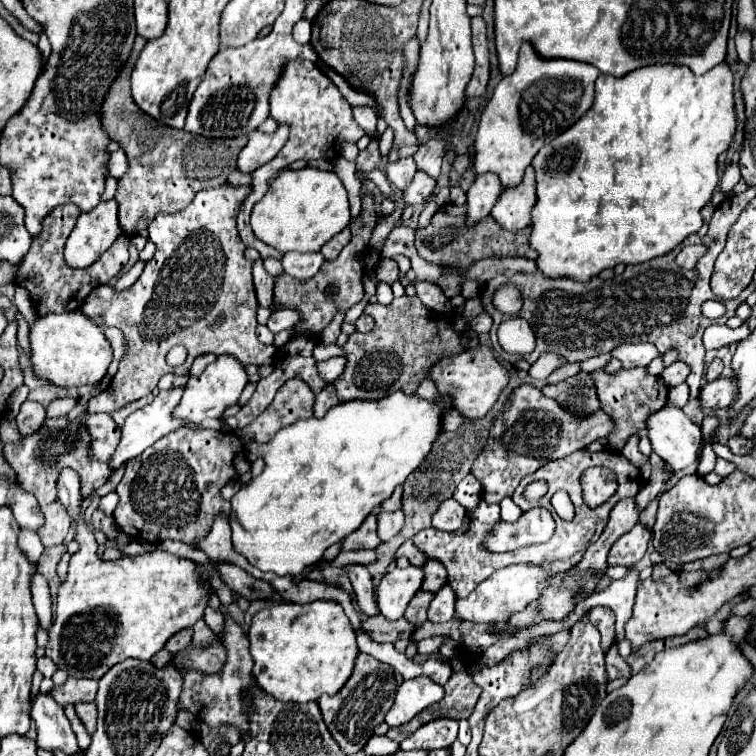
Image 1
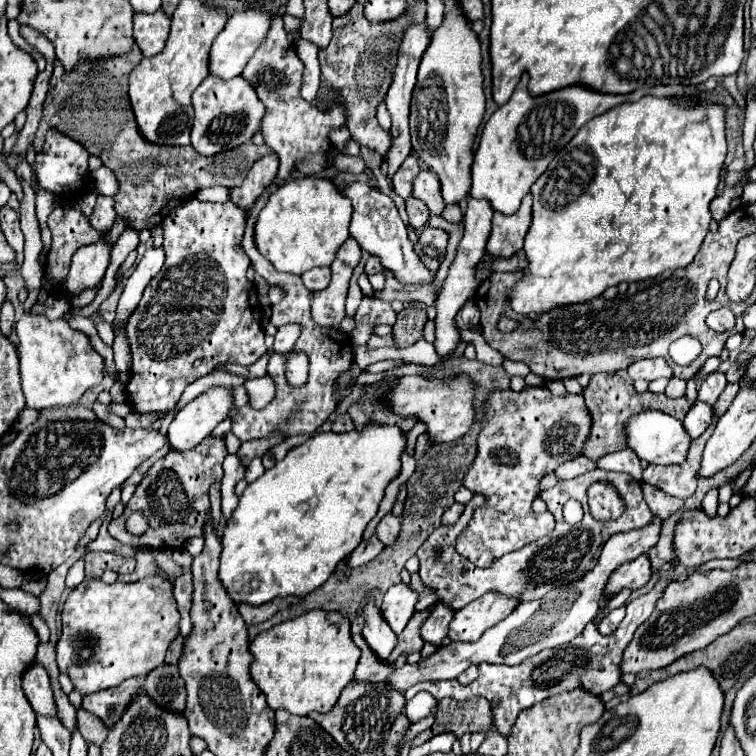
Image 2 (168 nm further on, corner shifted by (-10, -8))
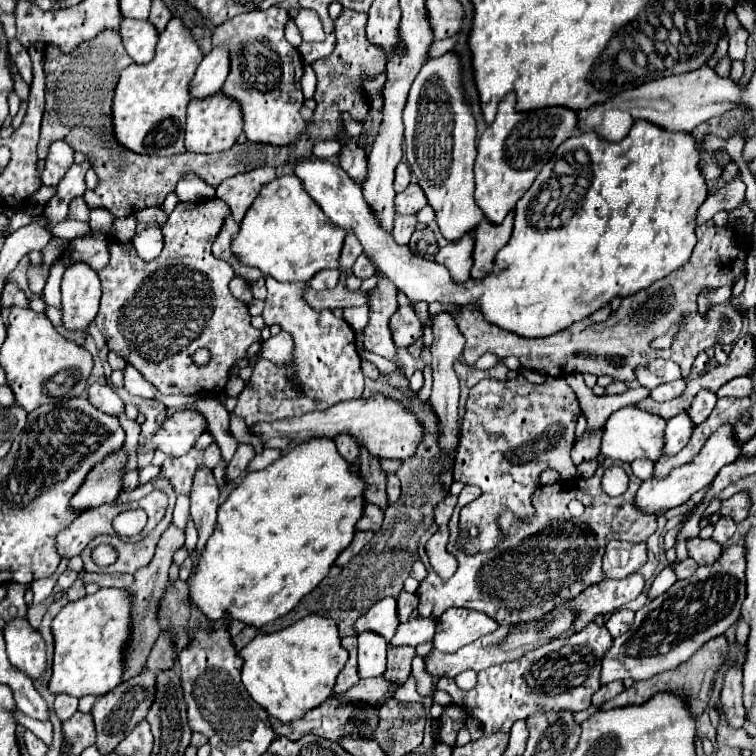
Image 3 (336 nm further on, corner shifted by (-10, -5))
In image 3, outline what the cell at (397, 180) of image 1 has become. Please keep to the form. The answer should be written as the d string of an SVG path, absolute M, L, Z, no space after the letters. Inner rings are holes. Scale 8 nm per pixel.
M400 162L398 166L396 166L396 180L394 180L394 190L396 192L402 192L408 184L410 184L410 180L412 180L412 174L410 174L410 168L404 164L404 162Z

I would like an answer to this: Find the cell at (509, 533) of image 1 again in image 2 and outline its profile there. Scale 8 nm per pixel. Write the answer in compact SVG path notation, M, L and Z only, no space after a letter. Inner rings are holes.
M524 387L520 393L508 389L508 391L496 391L488 399L488 413L484 415L484 425L478 435L478 457L468 469L466 477L472 479L472 487L476 493L486 497L486 505L475 511L468 527L458 537L456 551L470 559L478 567L490 567L500 555L518 551L520 547L526 547L534 543L536 539L542 539L548 535L548 531L554 531L554 516L549 512L534 513L532 501L540 491L540 479L548 473L552 473L558 465L578 457L584 449L584 443L592 429L592 415L584 403L582 395L564 395L554 397L546 387Z

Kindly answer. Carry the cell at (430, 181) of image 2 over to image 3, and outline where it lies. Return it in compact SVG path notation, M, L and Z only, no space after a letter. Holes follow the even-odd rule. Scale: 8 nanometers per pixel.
M410 184L394 200L396 200L396 214L416 214L420 208L424 208L428 204L426 196L418 184Z

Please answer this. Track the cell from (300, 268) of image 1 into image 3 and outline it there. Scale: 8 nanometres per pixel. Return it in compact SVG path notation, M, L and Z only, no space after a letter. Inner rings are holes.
M324 270L324 272L318 272L312 280L310 280L310 288L314 290L328 290L328 288L334 288L340 280L340 272L338 270Z

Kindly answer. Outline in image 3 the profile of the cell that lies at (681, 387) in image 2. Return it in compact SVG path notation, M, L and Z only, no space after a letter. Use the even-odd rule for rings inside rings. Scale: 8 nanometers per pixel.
M676 380L676 382L668 382L668 384L660 384L658 388L650 390L650 398L656 402L666 402L672 400L676 396L680 396L684 392L686 380Z

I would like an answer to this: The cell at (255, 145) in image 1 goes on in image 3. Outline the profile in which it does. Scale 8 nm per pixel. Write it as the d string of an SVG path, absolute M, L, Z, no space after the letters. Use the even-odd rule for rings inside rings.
M268 166L256 168L246 174L232 176L216 188L216 198L224 200L232 212L232 218L236 222L240 222L244 218L246 210L250 208L250 204L254 202L254 198L258 196L260 188L274 178L276 178L276 170L268 168Z

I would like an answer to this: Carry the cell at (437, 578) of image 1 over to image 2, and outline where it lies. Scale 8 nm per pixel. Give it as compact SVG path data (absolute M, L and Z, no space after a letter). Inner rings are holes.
M418 573L412 575L410 587L420 593L420 599L418 599L418 603L416 603L416 611L422 611L422 609L426 609L426 607L436 605L436 591L432 591L432 587L424 587L424 583L420 583L420 575L418 575Z

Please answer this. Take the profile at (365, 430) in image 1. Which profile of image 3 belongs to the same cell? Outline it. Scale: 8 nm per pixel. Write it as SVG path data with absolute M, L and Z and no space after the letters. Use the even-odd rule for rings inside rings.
M328 438L302 442L264 470L250 472L218 508L216 528L188 580L190 604L194 604L210 622L228 616L230 620L240 620L254 628L262 628L288 614L302 596L324 580L338 554L352 542L354 526L364 508L364 488L366 482L362 476L350 472L348 462Z

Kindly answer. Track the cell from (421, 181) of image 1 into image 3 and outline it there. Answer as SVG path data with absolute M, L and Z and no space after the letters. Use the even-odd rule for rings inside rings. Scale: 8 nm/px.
M396 216L394 220L394 230L392 230L392 236L394 236L394 242L396 244L408 244L412 232L416 228L416 216Z

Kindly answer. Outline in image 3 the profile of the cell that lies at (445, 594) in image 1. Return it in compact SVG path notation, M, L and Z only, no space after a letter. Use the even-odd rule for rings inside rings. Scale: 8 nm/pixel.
M432 618L408 620L398 626L388 646L418 646L422 642L430 642L434 636L434 628L436 628L436 620Z

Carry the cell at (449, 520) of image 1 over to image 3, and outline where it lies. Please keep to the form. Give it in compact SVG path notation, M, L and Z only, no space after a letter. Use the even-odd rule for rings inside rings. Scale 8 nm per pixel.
M440 502L438 506L436 506L436 512L434 512L434 520L436 520L436 524L438 526L448 526L448 520L450 520L450 516L452 516L452 506L446 506L444 502Z

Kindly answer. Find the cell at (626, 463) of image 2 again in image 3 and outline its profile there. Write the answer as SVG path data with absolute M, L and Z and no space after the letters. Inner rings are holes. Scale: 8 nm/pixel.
M728 426L720 428L718 432L712 434L712 438L706 442L706 446L700 450L700 454L696 458L692 458L690 464L678 466L680 468L680 478L678 478L678 474L668 474L666 476L666 486L640 486L638 492L636 492L636 508L644 514L656 514L658 516L658 514L662 514L670 508L682 506L684 502L690 500L692 494L706 488L716 478L720 468L724 464L730 464L732 460L736 460L738 454L740 454L740 446L734 440L732 428L728 428Z

